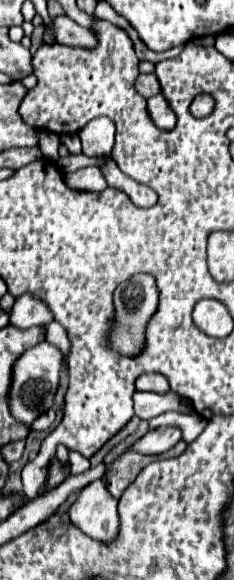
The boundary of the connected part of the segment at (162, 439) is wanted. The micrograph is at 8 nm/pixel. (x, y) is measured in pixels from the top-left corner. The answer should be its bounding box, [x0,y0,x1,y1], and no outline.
[131,428,181,454]

